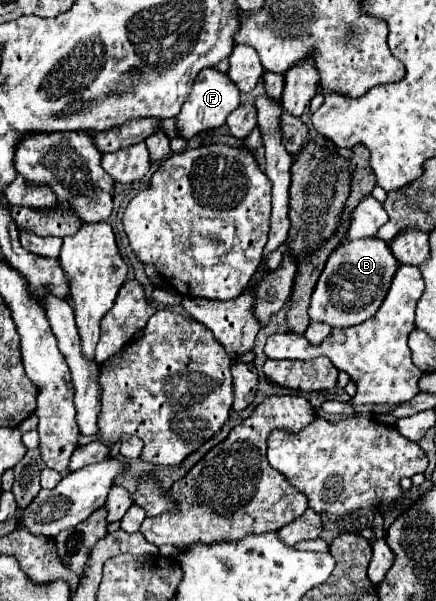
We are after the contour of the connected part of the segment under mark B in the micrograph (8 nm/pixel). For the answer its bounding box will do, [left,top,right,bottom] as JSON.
[308,239,400,327]

